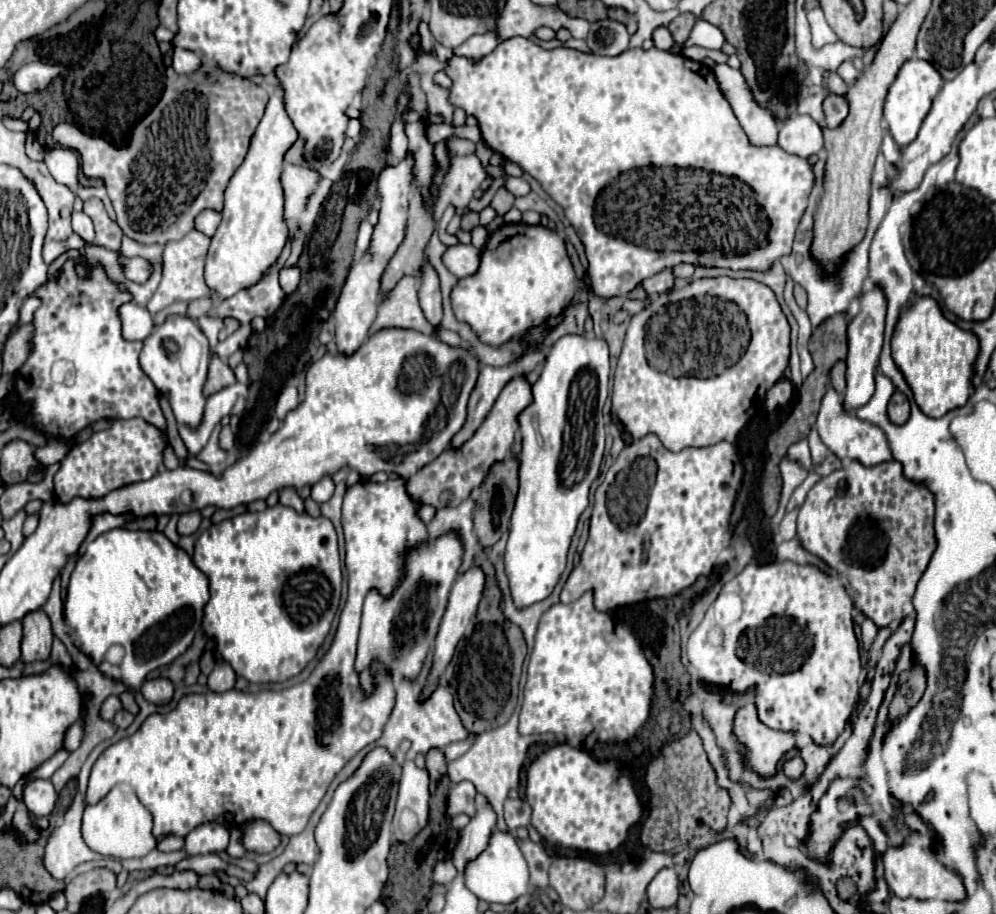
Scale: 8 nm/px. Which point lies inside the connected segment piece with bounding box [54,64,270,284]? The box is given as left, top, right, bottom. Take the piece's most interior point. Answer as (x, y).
(156, 194)

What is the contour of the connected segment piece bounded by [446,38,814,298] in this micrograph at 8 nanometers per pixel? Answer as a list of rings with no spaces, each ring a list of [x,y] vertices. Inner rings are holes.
[[[510,38],[478,62],[462,56],[454,56],[446,64],[446,74],[452,78],[450,100],[456,108],[464,108],[466,114],[474,114],[480,122],[484,142],[502,154],[506,160],[516,162],[524,172],[540,182],[544,192],[562,206],[568,222],[576,230],[584,244],[588,258],[586,278],[592,282],[592,292],[598,298],[626,296],[644,278],[658,274],[664,268],[674,268],[680,262],[692,262],[694,266],[716,266],[730,270],[758,270],[768,272],[772,264],[792,252],[794,234],[800,218],[808,206],[808,196],[814,186],[814,172],[808,158],[786,154],[776,146],[752,146],[748,136],[740,128],[728,100],[720,92],[712,68],[694,62],[682,54],[670,54],[664,50],[632,48],[620,56],[594,56],[582,54],[570,48],[544,50],[528,38]],[[640,166],[692,166],[712,170],[724,176],[736,176],[756,190],[758,204],[770,218],[770,232],[764,242],[764,234],[714,234],[714,248],[700,250],[712,260],[698,260],[698,252],[656,252],[632,246],[622,238],[608,238],[594,224],[592,198],[622,172]]]

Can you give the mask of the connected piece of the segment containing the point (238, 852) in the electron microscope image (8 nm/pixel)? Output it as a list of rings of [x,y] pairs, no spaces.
[[[232,830],[232,838],[230,838],[230,846],[226,848],[226,854],[232,856],[232,858],[242,858],[242,856],[246,856],[246,850],[244,850],[242,844],[240,844],[240,832],[238,832],[238,830]]]

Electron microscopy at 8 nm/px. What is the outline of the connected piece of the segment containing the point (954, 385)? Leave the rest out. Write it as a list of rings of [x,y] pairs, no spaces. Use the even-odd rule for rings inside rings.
[[[928,296],[918,298],[900,314],[892,340],[894,360],[910,384],[916,404],[924,414],[934,418],[940,418],[954,408],[962,408],[968,402],[972,390],[972,362],[976,362],[978,352],[980,342],[976,342],[976,334],[962,330],[944,318],[938,302]]]

